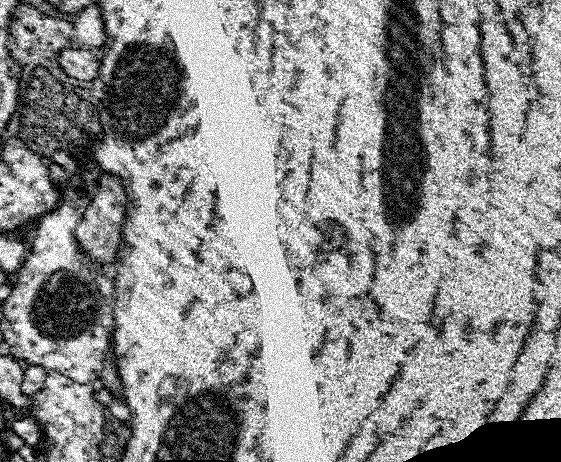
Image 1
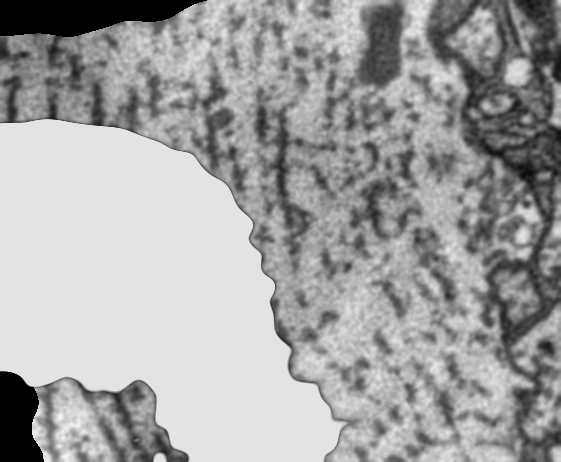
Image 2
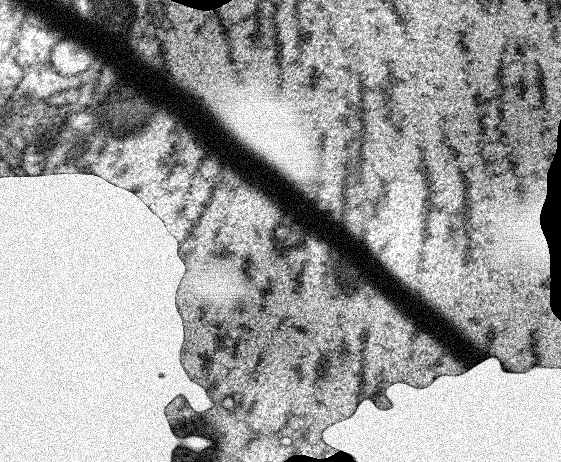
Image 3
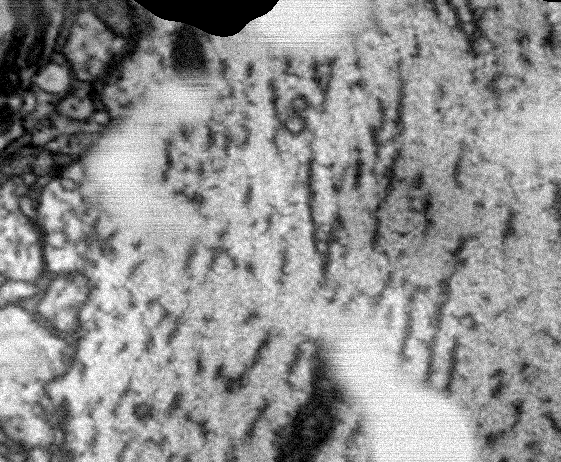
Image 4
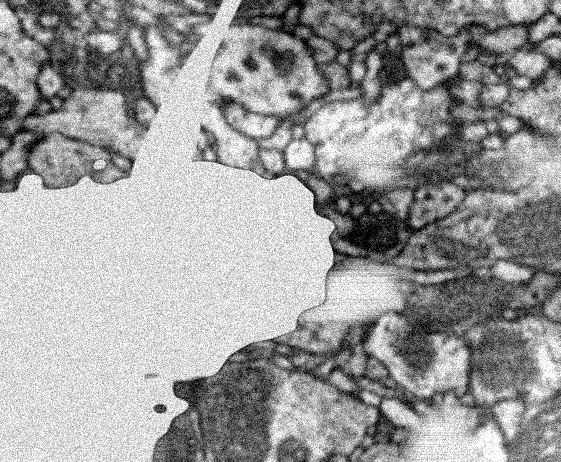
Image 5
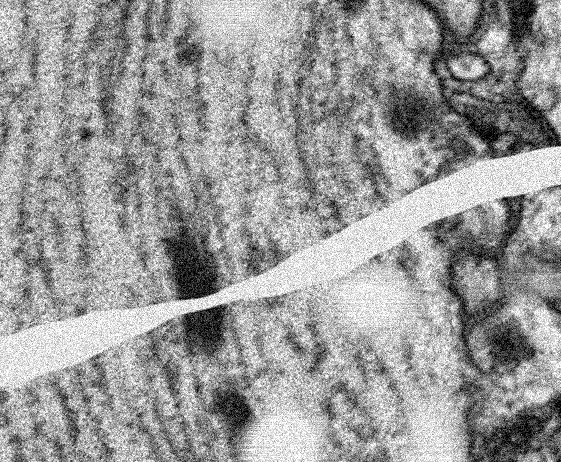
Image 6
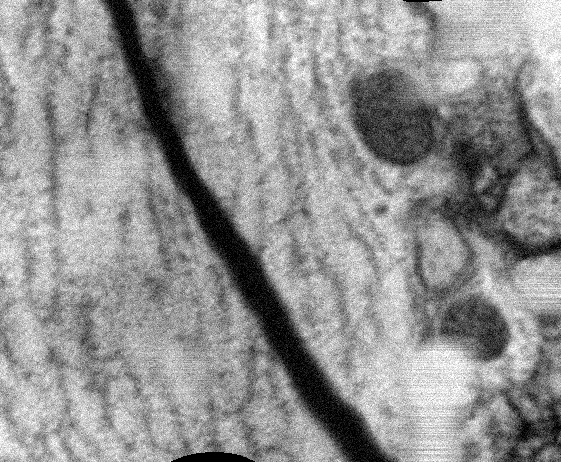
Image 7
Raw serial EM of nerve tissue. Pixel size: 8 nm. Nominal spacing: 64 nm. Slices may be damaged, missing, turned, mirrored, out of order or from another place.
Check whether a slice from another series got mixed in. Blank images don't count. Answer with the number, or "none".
5

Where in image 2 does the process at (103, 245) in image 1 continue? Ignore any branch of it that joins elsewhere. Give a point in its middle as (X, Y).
(516, 288)

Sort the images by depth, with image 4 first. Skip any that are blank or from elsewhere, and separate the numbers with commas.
4, 2, 6, 3, 7, 1

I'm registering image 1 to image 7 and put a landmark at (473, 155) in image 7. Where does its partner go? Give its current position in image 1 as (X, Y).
(74, 137)

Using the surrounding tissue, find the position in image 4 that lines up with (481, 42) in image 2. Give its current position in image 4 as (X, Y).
(89, 42)

